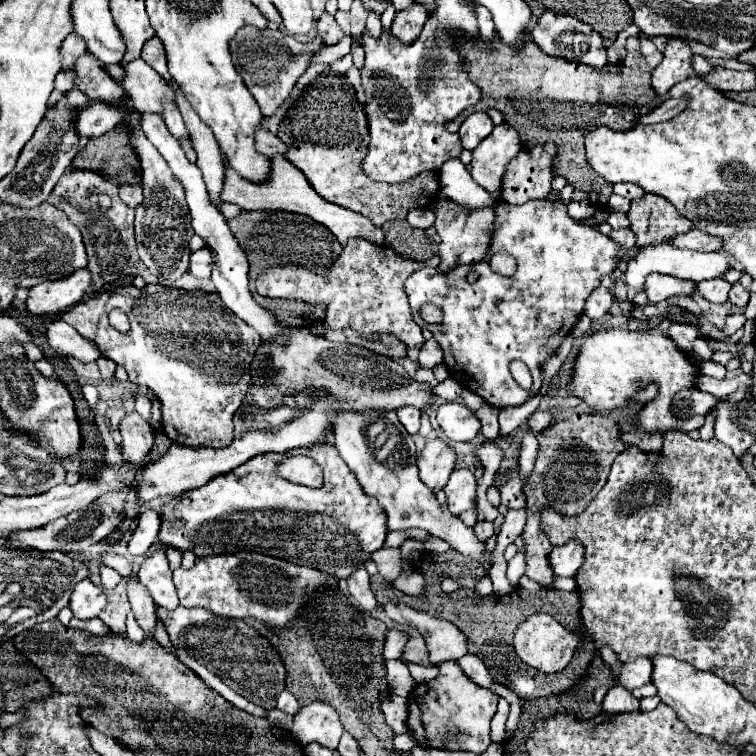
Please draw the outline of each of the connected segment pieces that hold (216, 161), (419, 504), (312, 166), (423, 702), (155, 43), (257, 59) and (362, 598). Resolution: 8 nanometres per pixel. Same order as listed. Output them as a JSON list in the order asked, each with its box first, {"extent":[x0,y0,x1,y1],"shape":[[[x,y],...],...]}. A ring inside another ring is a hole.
[{"extent":[173,84,225,206],"shape":[[[177,84],[173,88],[177,92],[177,106],[179,106],[183,122],[189,130],[193,150],[197,152],[197,166],[203,172],[203,180],[207,184],[209,198],[215,206],[219,206],[221,190],[223,190],[223,182],[225,182],[225,156],[219,152],[219,144],[217,144],[213,132],[207,128],[205,122],[201,122],[201,118],[193,112],[189,102],[181,96],[181,90],[177,88]]]},{"extent":[335,412,485,562],"shape":[[[343,412],[335,418],[335,448],[341,458],[347,462],[361,488],[369,498],[375,498],[385,514],[389,530],[407,530],[407,528],[423,528],[431,536],[439,536],[451,544],[457,552],[485,562],[485,546],[475,538],[473,530],[467,528],[457,516],[453,516],[447,508],[437,504],[433,490],[429,490],[421,478],[417,468],[417,450],[411,434],[399,424],[395,412]]]},{"extent":[279,70,439,226],"shape":[[[333,70],[319,74],[303,92],[299,104],[305,104],[305,100],[327,106],[291,106],[279,126],[279,138],[289,144],[289,152],[285,154],[289,162],[293,162],[307,176],[311,186],[325,200],[365,214],[375,226],[383,226],[385,222],[405,220],[413,208],[427,208],[435,194],[439,194],[437,172],[421,172],[421,176],[415,176],[405,184],[377,184],[361,172],[359,164],[369,148],[369,126],[355,96],[355,88],[347,84],[341,74]]]},{"extent":[407,660,497,754],"shape":[[[455,660],[439,664],[439,676],[431,680],[427,688],[425,684],[419,684],[409,702],[407,724],[419,746],[449,750],[449,744],[453,744],[453,750],[481,754],[491,744],[489,722],[497,712],[497,696],[491,690],[479,688],[475,682],[471,682]]]},{"extent":[141,36,173,82],"shape":[[[153,36],[151,40],[145,42],[145,48],[143,48],[143,54],[141,58],[151,66],[155,68],[163,78],[167,78],[169,82],[173,82],[173,78],[169,76],[167,72],[167,62],[165,62],[165,48],[161,44],[161,40],[157,36]]]},{"extent":[231,26,327,116],"shape":[[[245,26],[237,32],[231,44],[231,56],[237,72],[245,80],[245,86],[257,98],[263,116],[273,116],[291,96],[297,80],[311,66],[311,58],[325,46],[327,44],[319,36],[309,42],[297,42],[293,36],[285,36],[279,30],[257,30],[253,26]]]},{"extent":[347,568,379,612],"shape":[[[359,568],[355,574],[351,574],[347,578],[347,582],[349,582],[351,596],[359,602],[359,606],[363,610],[371,612],[371,610],[375,610],[379,606],[377,600],[375,600],[375,596],[373,596],[373,592],[371,592],[371,588],[369,588],[369,574],[367,574],[367,570]]]}]

